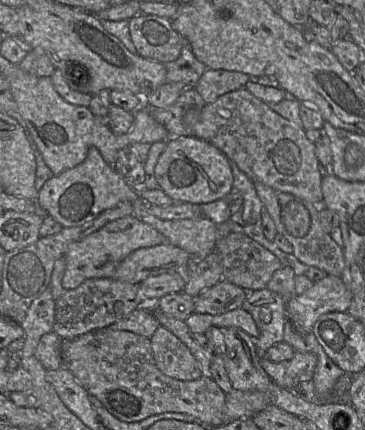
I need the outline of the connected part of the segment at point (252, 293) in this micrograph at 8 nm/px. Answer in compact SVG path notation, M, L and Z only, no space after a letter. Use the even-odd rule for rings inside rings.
M268 287L261 290L247 290L247 297L242 308L251 314L259 335L255 344L259 358L273 362L264 357L273 345L284 341L285 326L289 321L285 300Z

